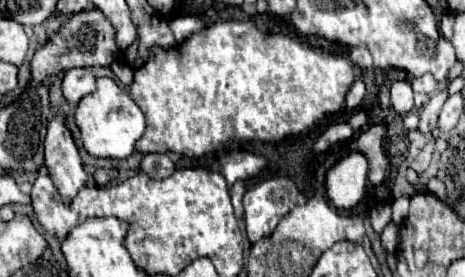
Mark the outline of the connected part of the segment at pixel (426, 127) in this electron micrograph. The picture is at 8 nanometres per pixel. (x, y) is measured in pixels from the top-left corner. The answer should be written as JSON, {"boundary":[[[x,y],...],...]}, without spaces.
{"boundary":[[[444,85],[434,97],[430,97],[430,101],[420,109],[420,125],[418,129],[422,133],[430,133],[436,125],[438,125],[438,113],[444,105],[444,101],[448,99],[448,87]]]}

